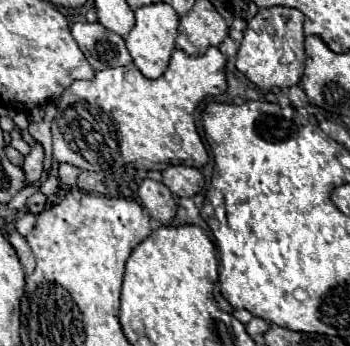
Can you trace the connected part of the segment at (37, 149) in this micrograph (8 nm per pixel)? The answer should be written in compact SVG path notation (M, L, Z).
M39 144L31 146L31 154L25 156L25 164L23 164L23 172L25 172L25 184L35 184L41 178L43 172L43 148Z

